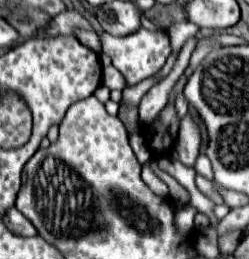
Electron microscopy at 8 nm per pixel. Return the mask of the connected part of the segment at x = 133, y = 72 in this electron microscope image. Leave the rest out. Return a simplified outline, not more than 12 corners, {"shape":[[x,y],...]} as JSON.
{"shape":[[164,29],[100,35],[102,53],[128,85],[152,77],[170,55]]}

